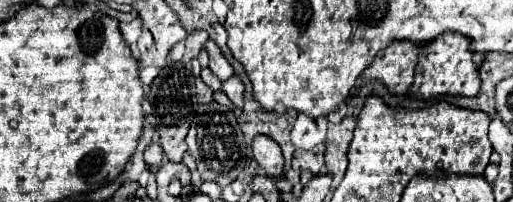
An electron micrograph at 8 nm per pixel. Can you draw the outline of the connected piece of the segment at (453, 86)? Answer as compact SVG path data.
M447 32L435 38L435 42L427 42L421 48L419 62L415 68L415 82L411 86L411 94L417 98L433 98L441 94L451 96L475 96L481 88L479 82L479 66L473 62L471 38L463 38L463 34Z

